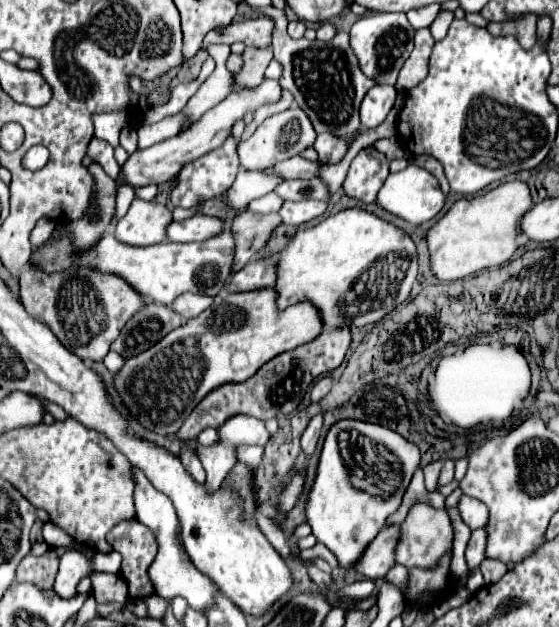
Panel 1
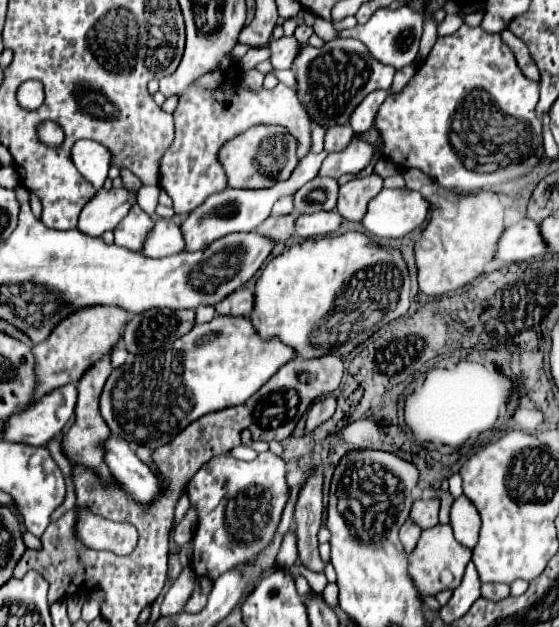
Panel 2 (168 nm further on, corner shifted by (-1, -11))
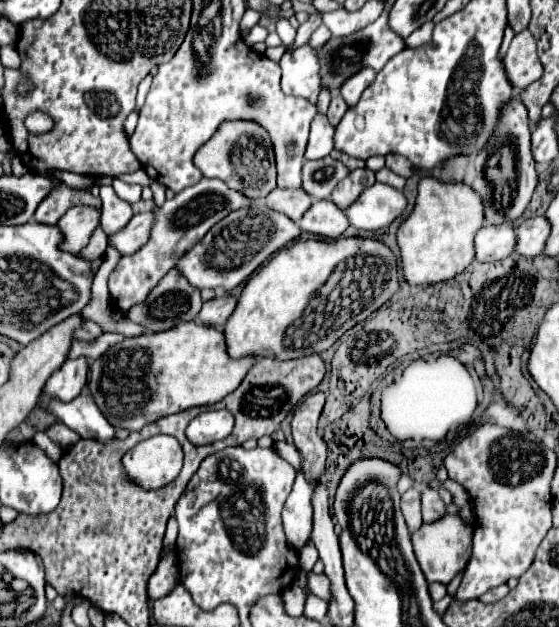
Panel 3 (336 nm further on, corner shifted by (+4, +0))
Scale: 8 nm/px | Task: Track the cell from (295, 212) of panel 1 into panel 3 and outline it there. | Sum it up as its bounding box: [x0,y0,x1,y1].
[298,201,348,237]

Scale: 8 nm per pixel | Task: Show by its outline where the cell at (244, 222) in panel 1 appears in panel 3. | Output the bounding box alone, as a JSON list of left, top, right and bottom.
[264,189,312,221]

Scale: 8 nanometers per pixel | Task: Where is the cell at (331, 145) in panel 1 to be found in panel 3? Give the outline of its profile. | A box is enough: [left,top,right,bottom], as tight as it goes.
[326,95,348,127]

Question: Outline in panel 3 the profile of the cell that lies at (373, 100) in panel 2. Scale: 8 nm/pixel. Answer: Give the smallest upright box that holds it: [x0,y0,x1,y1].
[340,69,376,107]

